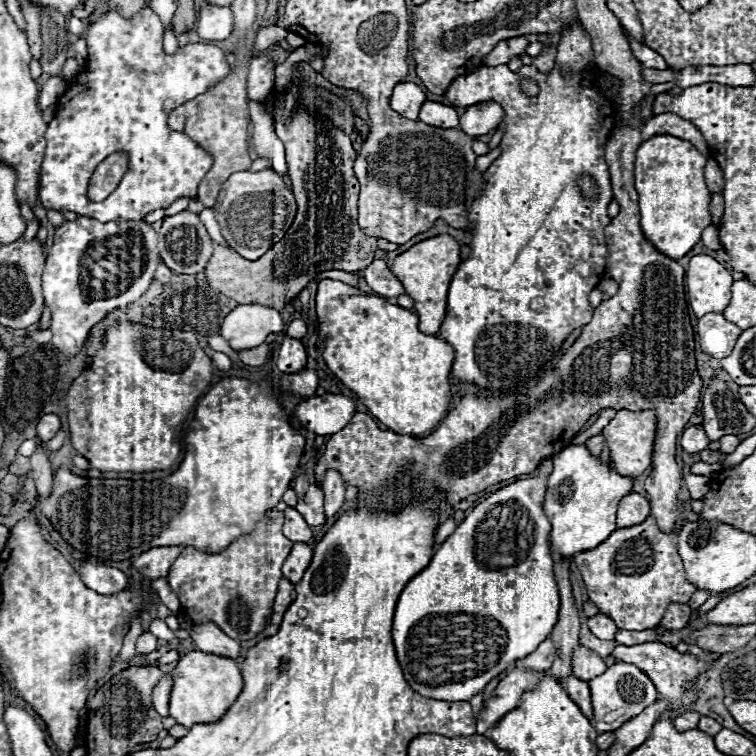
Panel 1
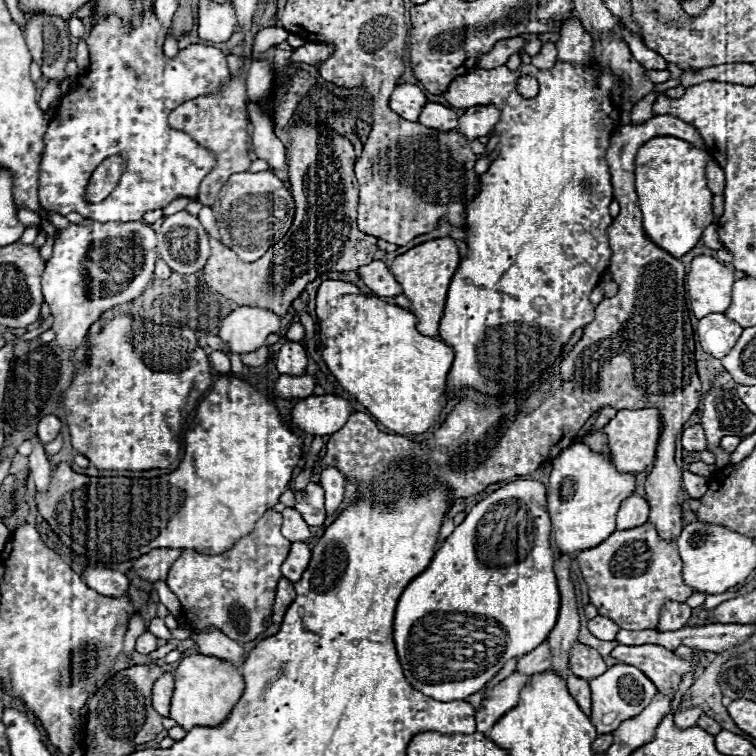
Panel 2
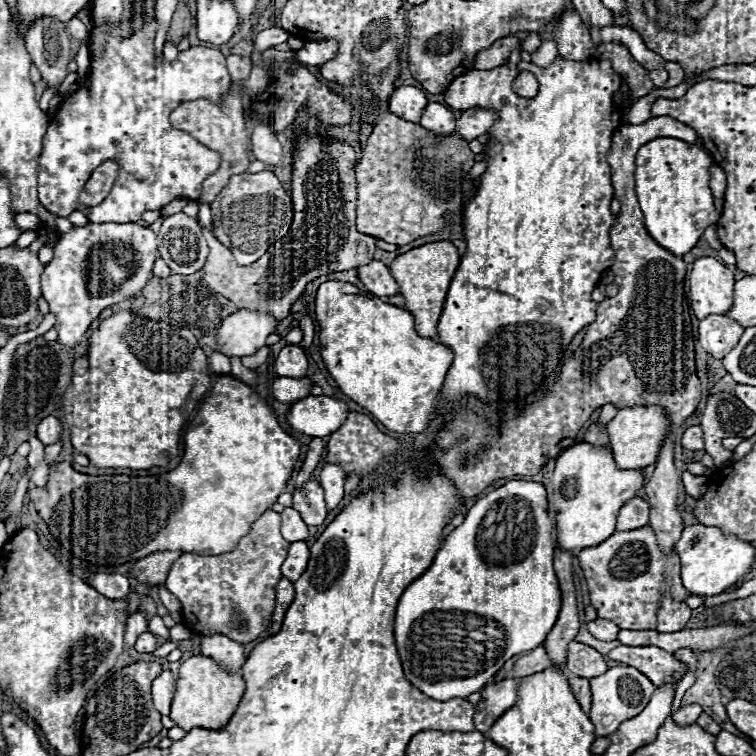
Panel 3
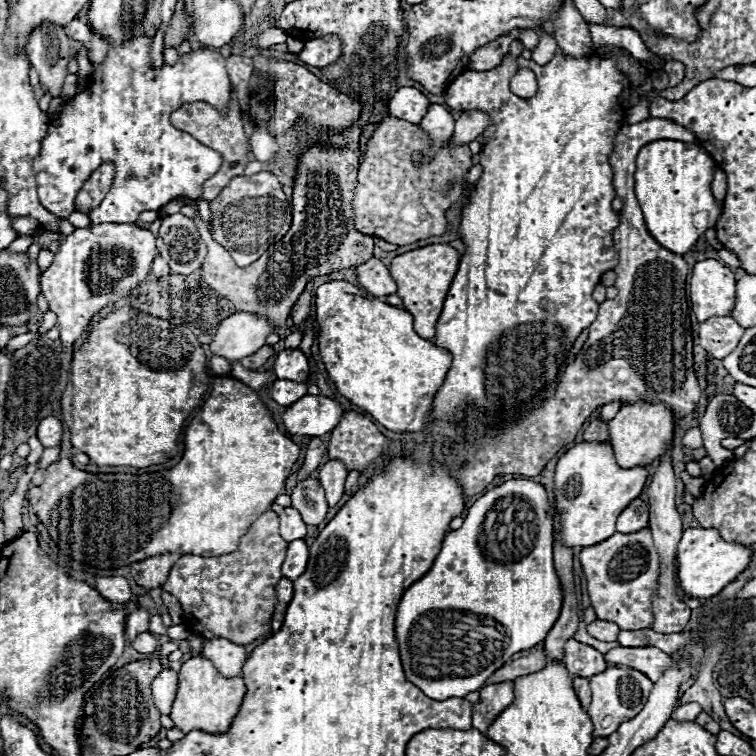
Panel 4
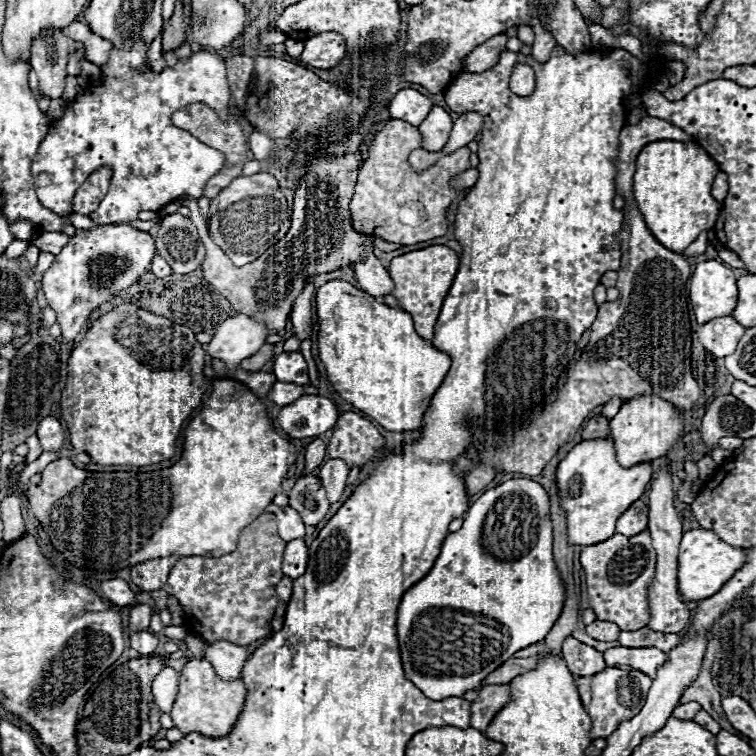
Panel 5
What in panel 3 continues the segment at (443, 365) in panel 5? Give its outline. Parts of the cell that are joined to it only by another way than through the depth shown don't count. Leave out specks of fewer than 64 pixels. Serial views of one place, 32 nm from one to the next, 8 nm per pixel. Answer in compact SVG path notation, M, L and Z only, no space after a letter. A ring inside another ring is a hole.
M332 280L320 284L316 292L316 320L320 326L320 356L342 394L366 408L392 432L424 432L434 418L436 398L452 364L452 352L432 338L418 336L414 330L414 316L408 310L386 304L348 282Z

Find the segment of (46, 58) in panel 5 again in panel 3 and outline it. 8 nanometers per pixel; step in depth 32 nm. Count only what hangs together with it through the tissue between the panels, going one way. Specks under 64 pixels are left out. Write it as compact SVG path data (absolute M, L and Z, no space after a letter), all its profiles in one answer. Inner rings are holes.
M52 18L34 22L26 32L26 48L46 86L58 90L68 74L66 64L70 62L70 36L66 34L66 26Z

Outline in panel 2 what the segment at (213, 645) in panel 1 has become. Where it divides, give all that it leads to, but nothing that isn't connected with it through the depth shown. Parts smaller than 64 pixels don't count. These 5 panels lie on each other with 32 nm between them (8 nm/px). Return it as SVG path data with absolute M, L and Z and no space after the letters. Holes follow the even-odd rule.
M196 630L192 634L192 640L198 644L200 654L208 654L224 662L232 662L232 666L236 668L242 666L244 662L242 646L218 630Z

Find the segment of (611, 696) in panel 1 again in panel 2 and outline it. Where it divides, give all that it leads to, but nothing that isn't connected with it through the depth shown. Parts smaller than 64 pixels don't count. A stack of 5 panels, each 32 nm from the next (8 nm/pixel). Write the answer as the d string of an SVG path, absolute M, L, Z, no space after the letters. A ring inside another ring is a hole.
M616 664L608 668L604 674L590 680L592 688L592 714L590 720L596 726L598 734L610 734L614 732L624 720L634 718L640 714L648 702L652 702L656 694L656 686L634 666L630 664Z

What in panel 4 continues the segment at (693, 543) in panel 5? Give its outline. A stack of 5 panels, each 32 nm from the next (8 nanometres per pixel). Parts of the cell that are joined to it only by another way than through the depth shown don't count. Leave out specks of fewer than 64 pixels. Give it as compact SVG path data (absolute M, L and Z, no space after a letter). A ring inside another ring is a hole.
M688 528L678 544L678 580L686 598L706 600L730 584L750 562L752 548L720 538L714 528Z

